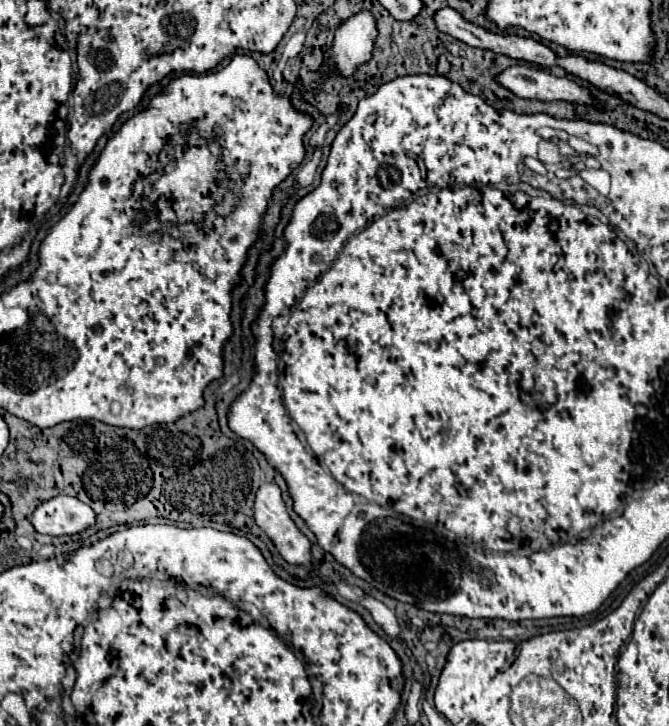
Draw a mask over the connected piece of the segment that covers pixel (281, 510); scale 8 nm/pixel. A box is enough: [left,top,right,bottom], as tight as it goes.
[253,483,311,565]

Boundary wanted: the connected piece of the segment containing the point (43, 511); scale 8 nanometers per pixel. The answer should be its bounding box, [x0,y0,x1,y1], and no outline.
[31,495,95,535]

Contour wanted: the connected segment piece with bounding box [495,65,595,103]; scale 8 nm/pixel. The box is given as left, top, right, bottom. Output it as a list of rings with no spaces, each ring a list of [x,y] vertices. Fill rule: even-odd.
[[[513,65],[495,75],[495,81],[525,99],[557,101],[569,99],[573,103],[595,103],[587,89],[579,87],[567,77],[555,77],[545,69],[535,69],[527,65]]]

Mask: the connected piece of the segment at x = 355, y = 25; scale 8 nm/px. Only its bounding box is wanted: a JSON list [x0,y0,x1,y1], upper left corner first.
[323,11,375,75]

